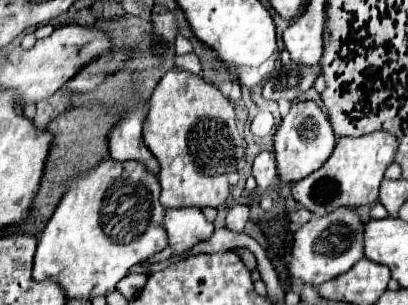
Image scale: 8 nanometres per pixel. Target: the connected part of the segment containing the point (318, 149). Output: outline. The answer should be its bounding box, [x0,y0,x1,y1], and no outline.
[275,100,337,184]

